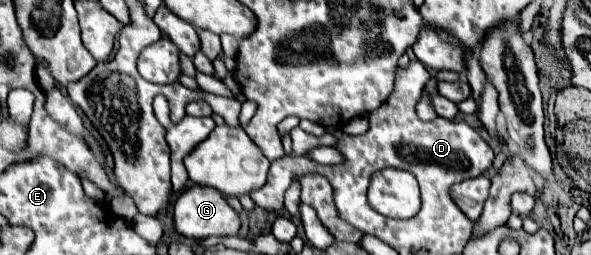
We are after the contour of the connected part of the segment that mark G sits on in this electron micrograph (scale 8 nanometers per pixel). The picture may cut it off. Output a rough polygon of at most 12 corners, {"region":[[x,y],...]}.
{"region":[[213,187],[183,191],[175,229],[193,239],[237,235],[241,219]]}

